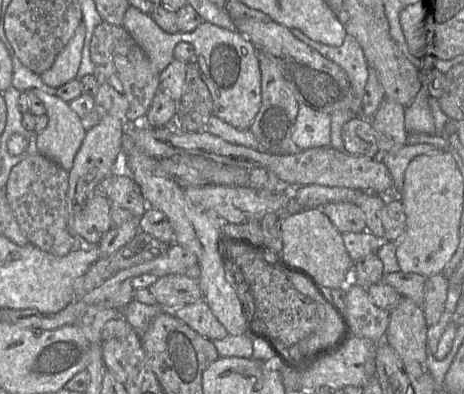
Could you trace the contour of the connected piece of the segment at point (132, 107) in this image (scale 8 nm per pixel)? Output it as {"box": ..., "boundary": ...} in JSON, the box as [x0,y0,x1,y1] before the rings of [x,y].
{"box":[81,22,161,130],"boundary":[[[101,22],[91,38],[90,57],[97,80],[97,94],[92,111],[81,118],[85,130],[97,125],[106,116],[114,116],[123,122],[142,122],[161,85],[160,73],[151,65],[141,47],[122,26]]]}

